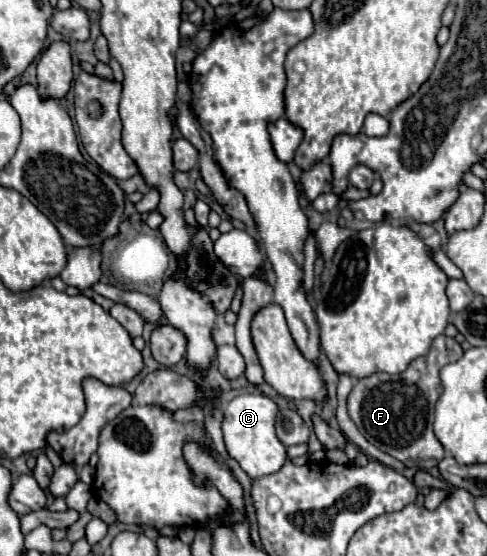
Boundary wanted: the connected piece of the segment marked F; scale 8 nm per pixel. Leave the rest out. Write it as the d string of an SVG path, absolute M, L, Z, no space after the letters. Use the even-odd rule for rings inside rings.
M440 335L434 339L432 349L428 355L414 359L406 371L398 373L398 375L388 375L388 373L372 373L368 377L362 377L354 383L350 395L348 395L348 415L350 419L356 423L356 427L360 429L360 433L378 449L382 449L384 453L400 459L400 461L422 461L422 459L436 459L440 461L446 451L442 447L442 443L436 439L432 425L434 425L434 405L436 399L440 395L440 385L438 385L438 371L452 363L458 361L458 357L462 357L462 347L454 337L446 337Z

